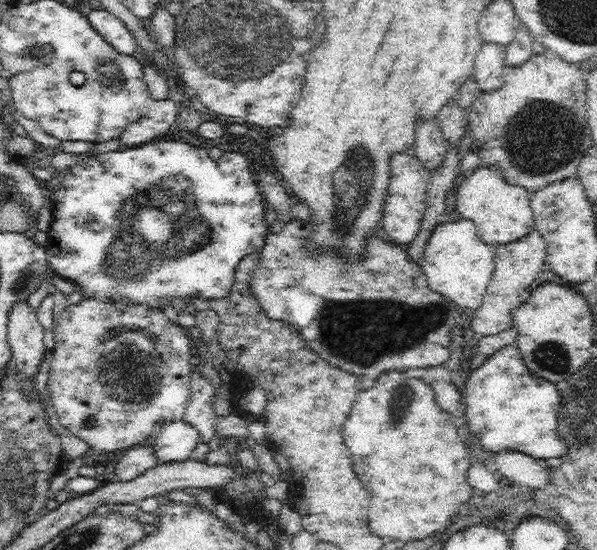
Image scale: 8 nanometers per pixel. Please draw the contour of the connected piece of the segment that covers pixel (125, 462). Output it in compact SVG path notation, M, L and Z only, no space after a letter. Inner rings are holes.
M152 442L129 448L117 462L115 473L122 481L128 481L142 475L148 469L156 467L159 463L153 451Z

